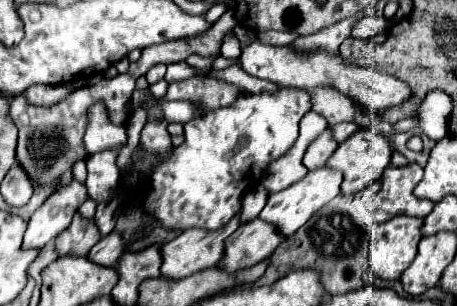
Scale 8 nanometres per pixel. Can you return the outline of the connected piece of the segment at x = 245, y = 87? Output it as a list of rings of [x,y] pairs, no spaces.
[[[228,66],[226,70],[220,70],[220,72],[210,70],[208,76],[210,78],[222,78],[228,84],[238,86],[242,92],[264,92],[264,90],[278,90],[280,88],[272,82],[266,82],[266,80],[260,80],[260,78],[250,78],[250,74],[246,74],[242,70],[242,66]]]

